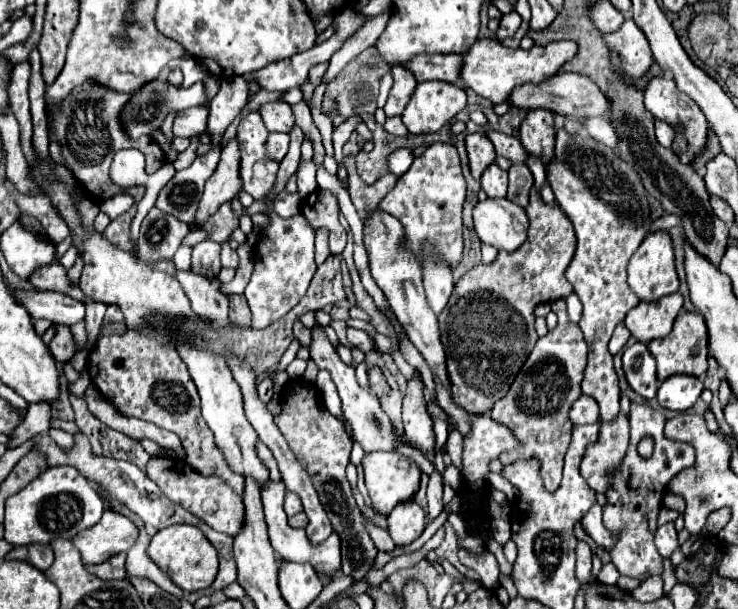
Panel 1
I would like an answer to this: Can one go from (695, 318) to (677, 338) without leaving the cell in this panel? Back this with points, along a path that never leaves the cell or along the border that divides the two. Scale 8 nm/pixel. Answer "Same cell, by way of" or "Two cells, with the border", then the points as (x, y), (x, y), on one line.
Same cell, by way of (682, 321)

